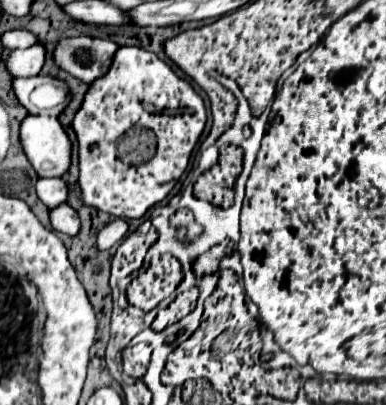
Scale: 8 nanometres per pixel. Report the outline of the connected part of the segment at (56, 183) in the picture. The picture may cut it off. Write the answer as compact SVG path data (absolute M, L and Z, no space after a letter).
M40 178L36 192L48 208L56 208L58 204L64 204L68 200L68 184L64 178Z

